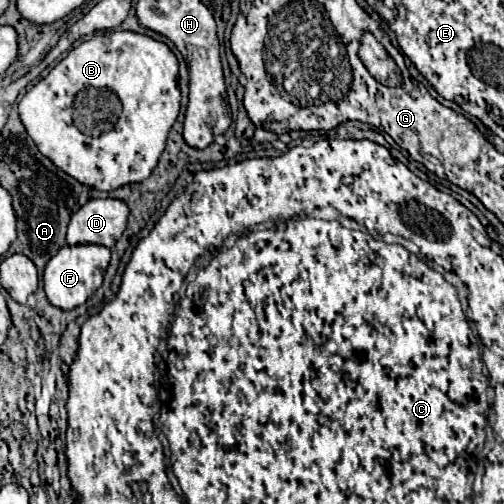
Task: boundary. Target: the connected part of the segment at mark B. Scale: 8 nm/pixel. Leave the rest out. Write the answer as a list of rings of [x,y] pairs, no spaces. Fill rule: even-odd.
[[[116,30],[116,32],[106,32],[106,34],[96,34],[92,40],[82,42],[80,46],[72,48],[68,52],[68,56],[56,64],[50,74],[46,78],[42,78],[36,86],[32,86],[26,96],[20,100],[18,110],[20,110],[20,120],[28,132],[28,136],[32,136],[36,148],[48,158],[52,160],[52,164],[56,164],[56,168],[60,168],[64,174],[72,176],[74,180],[80,180],[80,184],[96,188],[96,190],[116,190],[122,188],[126,184],[136,184],[136,182],[144,182],[156,168],[160,154],[166,148],[166,140],[168,140],[168,132],[172,128],[172,124],[178,118],[180,112],[181,92],[178,87],[178,60],[176,56],[170,52],[170,48],[164,42],[156,42],[150,36],[142,36],[142,34],[134,34],[134,32],[124,32],[124,30]]]

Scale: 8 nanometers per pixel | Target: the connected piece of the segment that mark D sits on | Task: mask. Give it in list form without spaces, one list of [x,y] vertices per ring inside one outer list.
[[[104,198],[88,200],[70,220],[68,244],[100,244],[112,248],[124,234],[128,222],[128,206],[122,200]]]

